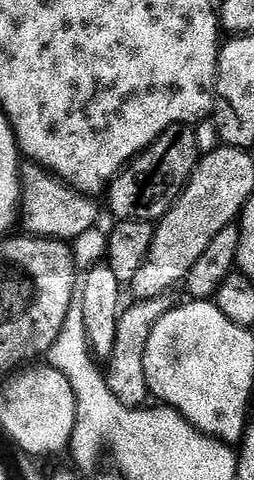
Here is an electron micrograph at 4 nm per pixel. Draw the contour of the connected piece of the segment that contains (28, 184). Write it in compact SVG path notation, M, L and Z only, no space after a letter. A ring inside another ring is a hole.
M27 164L22 167L19 176L21 187L21 226L33 238L54 238L56 240L74 240L82 233L97 226L99 210L90 197L60 182L55 175L42 166Z

